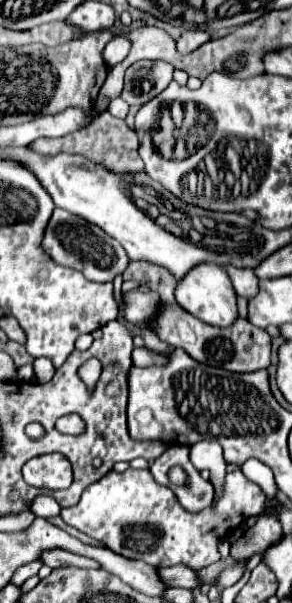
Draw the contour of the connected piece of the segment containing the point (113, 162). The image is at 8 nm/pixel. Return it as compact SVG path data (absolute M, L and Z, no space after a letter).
M110 112L96 114L86 128L76 130L76 132L72 132L68 136L62 136L62 138L38 138L34 144L30 144L30 148L34 152L48 154L48 156L52 156L52 154L56 156L60 152L82 154L82 156L90 158L92 162L104 164L112 172L140 172L144 168L144 164L142 164L142 160L138 156L136 132L130 130L124 120L114 118Z

